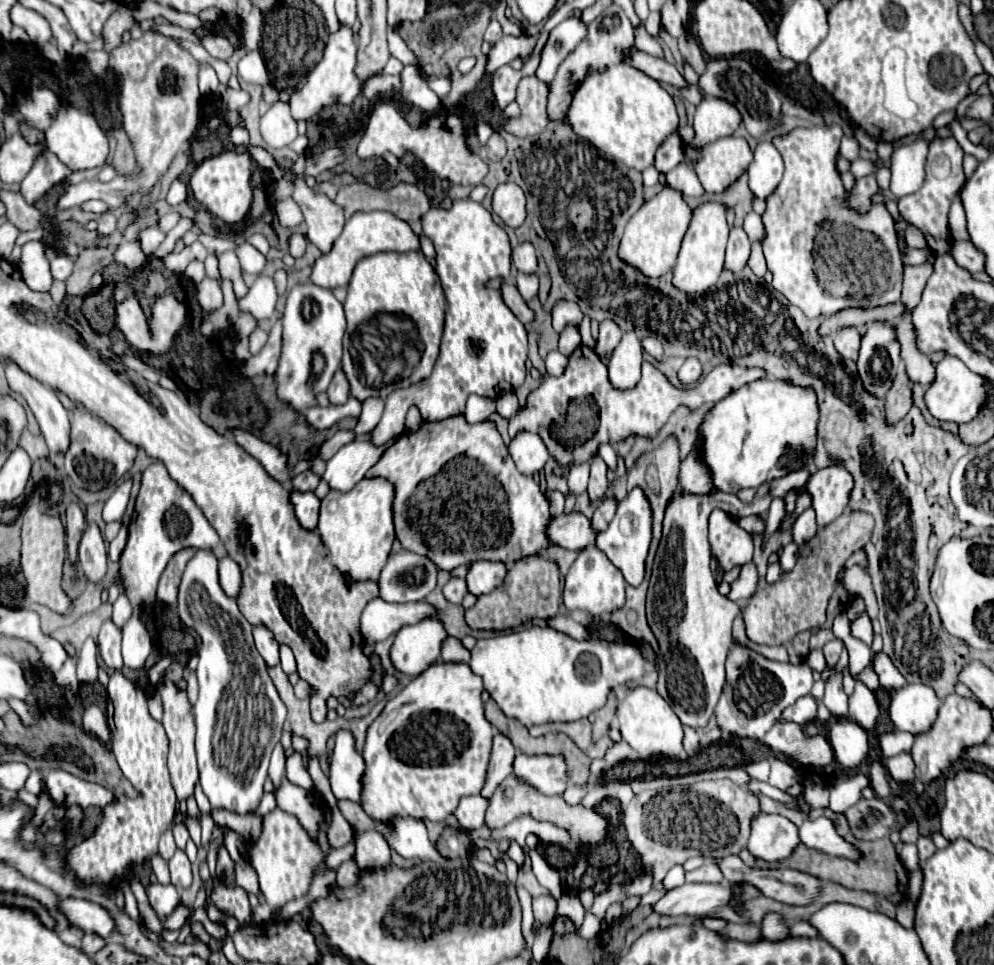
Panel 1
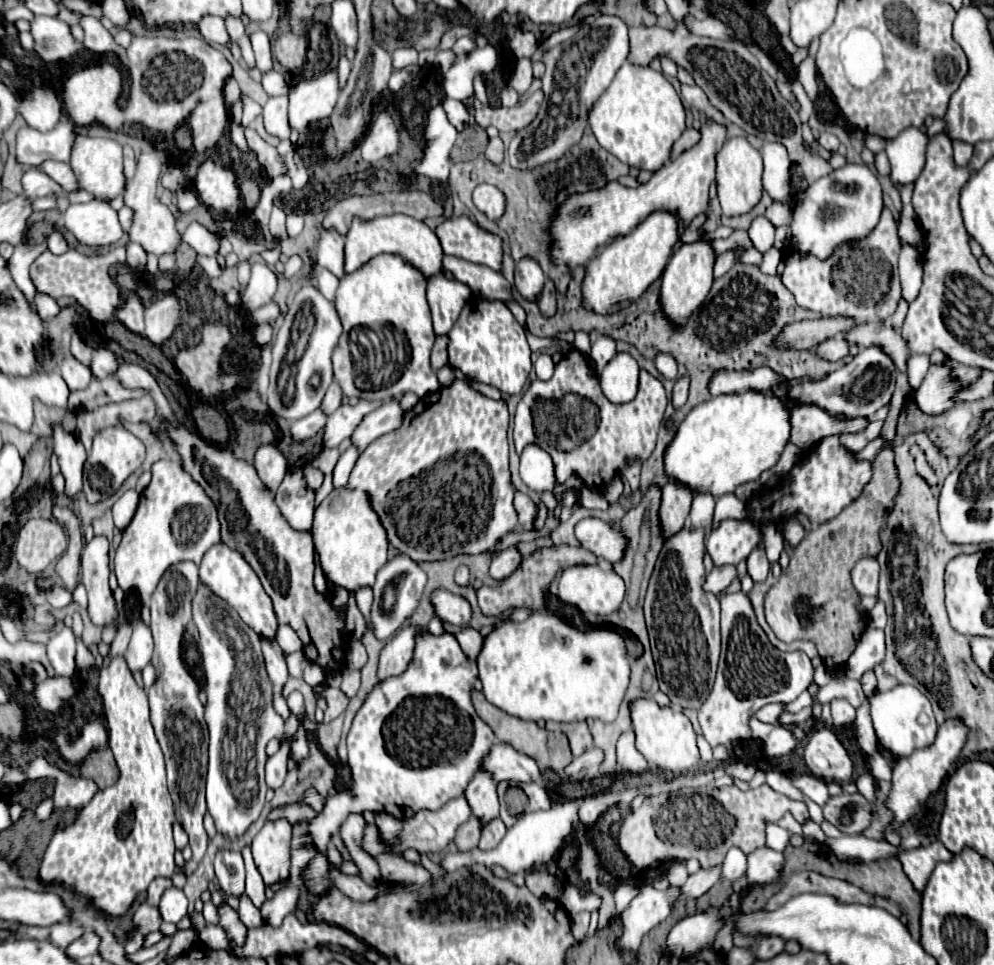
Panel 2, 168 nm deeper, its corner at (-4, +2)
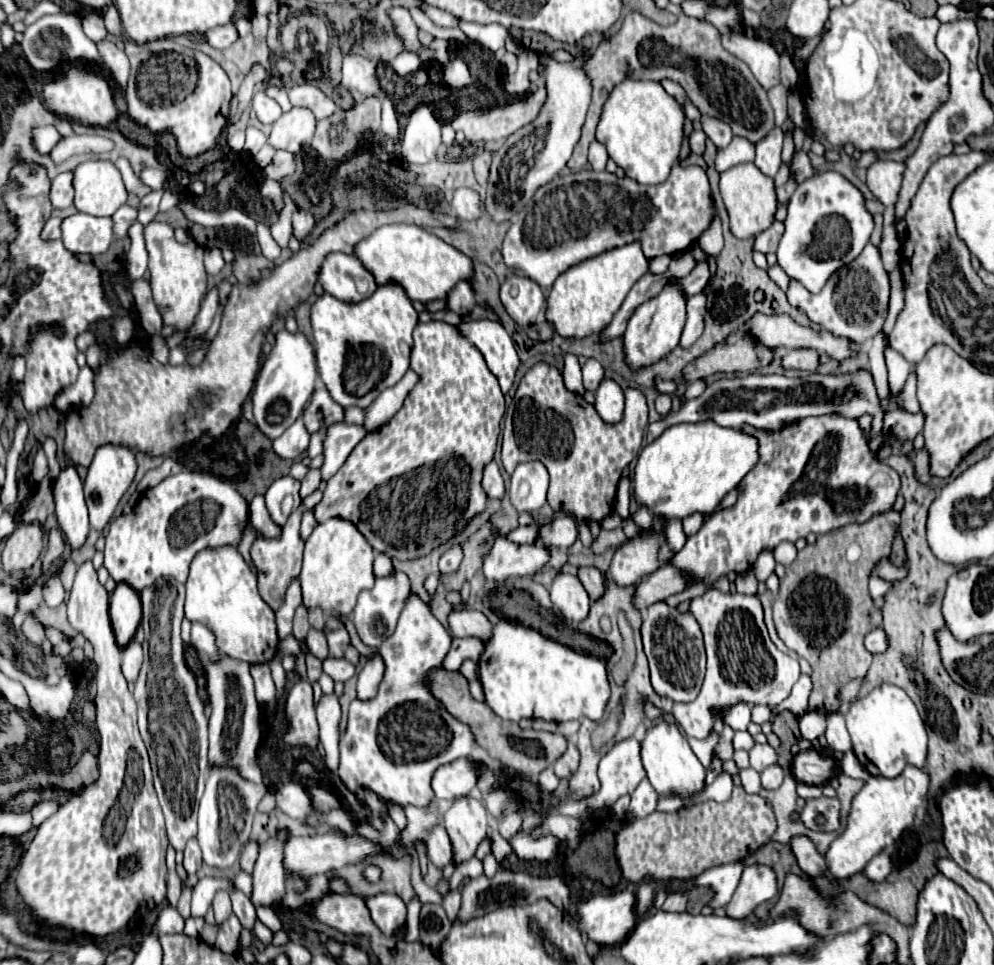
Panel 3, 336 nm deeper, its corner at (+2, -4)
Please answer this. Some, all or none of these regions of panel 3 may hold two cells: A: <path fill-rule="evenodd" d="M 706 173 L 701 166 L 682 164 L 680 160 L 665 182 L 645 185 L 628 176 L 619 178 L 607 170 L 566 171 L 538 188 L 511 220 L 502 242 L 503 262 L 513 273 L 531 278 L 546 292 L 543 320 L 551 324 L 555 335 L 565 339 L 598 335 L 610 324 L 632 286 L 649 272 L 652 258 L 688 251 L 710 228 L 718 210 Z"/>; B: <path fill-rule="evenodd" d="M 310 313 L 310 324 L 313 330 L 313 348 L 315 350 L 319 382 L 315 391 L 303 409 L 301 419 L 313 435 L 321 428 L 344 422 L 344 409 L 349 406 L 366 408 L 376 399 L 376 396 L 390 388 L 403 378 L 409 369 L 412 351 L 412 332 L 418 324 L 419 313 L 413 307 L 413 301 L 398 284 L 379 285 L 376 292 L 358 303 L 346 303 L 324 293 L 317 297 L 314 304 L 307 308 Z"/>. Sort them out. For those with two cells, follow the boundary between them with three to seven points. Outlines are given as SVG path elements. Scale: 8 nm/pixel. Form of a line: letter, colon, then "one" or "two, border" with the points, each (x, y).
A: two, border (649, 260), (643, 254), (639, 243), (631, 241), (570, 266), (551, 284), (547, 292)
B: two, border (319, 383), (330, 396), (344, 408)

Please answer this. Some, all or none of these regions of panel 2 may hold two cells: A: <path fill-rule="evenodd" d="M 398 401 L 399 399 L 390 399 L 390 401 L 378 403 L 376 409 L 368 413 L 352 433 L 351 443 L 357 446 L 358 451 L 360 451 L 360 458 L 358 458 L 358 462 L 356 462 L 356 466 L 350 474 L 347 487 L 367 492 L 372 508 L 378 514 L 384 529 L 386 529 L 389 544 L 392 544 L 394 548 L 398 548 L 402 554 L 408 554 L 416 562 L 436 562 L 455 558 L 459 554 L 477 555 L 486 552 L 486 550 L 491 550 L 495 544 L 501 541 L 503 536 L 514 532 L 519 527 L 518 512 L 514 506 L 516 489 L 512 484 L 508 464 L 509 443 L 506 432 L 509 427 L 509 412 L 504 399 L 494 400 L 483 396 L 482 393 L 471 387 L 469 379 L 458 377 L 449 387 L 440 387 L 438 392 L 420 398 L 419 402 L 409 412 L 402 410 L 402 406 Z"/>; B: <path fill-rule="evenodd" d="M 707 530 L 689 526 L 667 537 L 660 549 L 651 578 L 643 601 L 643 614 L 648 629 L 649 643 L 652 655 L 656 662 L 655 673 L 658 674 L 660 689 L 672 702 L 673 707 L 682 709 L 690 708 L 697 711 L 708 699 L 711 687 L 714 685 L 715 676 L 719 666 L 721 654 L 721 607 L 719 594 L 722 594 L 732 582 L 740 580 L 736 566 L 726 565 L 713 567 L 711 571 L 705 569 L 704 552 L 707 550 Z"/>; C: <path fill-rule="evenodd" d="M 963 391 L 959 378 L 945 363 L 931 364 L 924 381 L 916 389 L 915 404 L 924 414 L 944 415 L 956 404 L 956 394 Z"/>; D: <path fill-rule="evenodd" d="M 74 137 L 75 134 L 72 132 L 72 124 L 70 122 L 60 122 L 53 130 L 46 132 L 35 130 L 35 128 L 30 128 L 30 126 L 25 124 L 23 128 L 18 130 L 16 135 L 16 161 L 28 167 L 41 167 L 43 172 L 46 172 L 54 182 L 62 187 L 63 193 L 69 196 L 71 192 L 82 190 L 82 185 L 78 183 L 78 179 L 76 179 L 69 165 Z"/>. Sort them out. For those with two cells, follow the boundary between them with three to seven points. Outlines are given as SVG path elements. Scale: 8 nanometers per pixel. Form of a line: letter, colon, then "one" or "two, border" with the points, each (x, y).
A: two, border (405, 412), (401, 424), (395, 430), (381, 435), (372, 441), (361, 453)
B: two, border (706, 570), (705, 582), (702, 586), (717, 596)
C: one
D: two, border (68, 163), (47, 160), (41, 166)

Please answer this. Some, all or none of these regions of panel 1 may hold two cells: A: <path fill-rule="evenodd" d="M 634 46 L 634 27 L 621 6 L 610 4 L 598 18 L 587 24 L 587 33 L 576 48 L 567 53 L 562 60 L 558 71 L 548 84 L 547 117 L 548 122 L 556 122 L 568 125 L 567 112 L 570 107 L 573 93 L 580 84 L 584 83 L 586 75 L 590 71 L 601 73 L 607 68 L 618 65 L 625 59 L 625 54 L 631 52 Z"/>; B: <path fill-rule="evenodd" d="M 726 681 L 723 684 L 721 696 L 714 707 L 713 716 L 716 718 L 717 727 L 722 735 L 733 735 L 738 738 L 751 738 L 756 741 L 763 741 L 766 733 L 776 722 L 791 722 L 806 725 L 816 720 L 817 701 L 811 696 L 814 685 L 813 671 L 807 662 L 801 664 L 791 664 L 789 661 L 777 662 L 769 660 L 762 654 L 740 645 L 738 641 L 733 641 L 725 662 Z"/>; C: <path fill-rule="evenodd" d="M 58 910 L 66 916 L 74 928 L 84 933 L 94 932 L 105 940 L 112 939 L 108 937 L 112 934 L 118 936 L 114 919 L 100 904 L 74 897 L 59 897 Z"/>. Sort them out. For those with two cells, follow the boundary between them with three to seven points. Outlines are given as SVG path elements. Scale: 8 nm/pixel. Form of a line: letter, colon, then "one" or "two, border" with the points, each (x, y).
A: one
B: two, border (810, 695), (798, 697), (778, 715), (777, 718), (779, 720)
C: one

